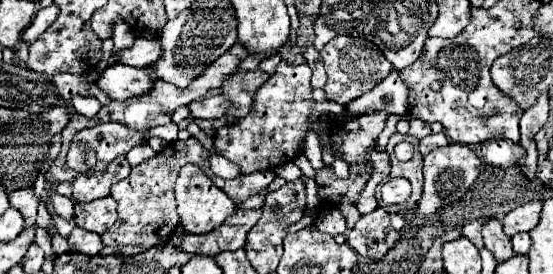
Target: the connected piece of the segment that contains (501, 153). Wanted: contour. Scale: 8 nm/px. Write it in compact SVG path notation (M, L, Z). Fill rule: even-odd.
M504 139L484 141L480 145L480 151L482 151L482 157L486 159L486 163L502 167L502 169L510 169L510 167L518 165L518 161L526 155L522 145L512 143L512 141L504 141Z

